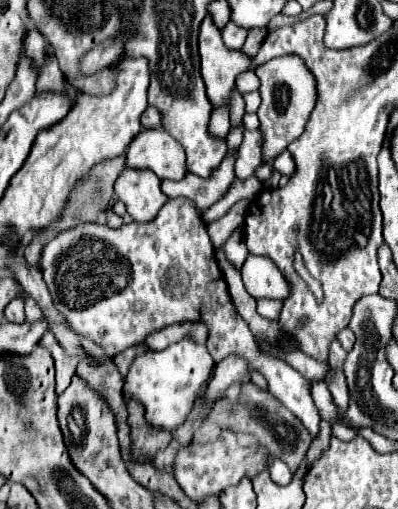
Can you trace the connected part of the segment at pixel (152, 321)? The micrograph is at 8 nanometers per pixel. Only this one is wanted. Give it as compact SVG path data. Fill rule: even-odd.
M169 199L159 211L159 215L149 223L129 223L121 229L111 229L109 225L97 225L87 223L79 225L71 231L59 233L49 245L45 245L41 255L41 269L45 283L51 291L55 307L65 315L69 325L79 337L87 337L101 345L107 355L117 355L125 351L127 347L145 341L147 335L183 321L201 321L209 327L209 353L215 363L221 359L237 353L267 379L267 389L305 425L305 429L313 435L313 439L319 435L319 411L309 397L307 381L285 361L267 357L259 353L255 345L255 337L249 331L247 323L239 317L235 311L233 299L229 295L229 287L223 279L223 273L219 271L219 265L215 261L215 251L209 241L205 223L193 203L189 199Z

